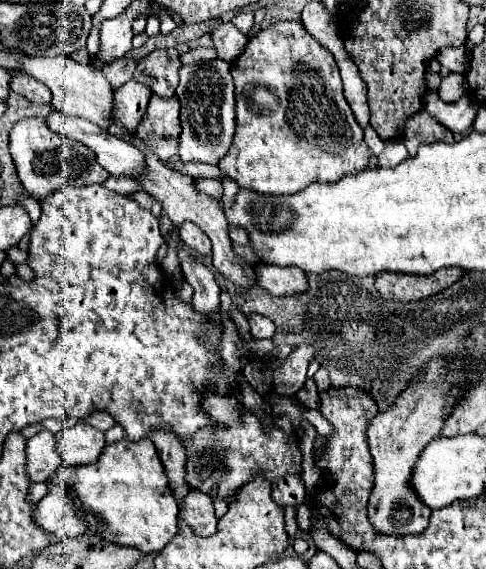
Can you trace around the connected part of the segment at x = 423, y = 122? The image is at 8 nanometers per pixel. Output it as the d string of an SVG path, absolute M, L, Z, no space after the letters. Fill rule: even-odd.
M422 109L422 111L414 113L414 117L408 117L406 127L404 127L404 145L410 153L410 157L416 155L420 145L440 143L440 141L454 143L454 135L442 123L434 121L434 117L430 117L430 113L426 113Z

